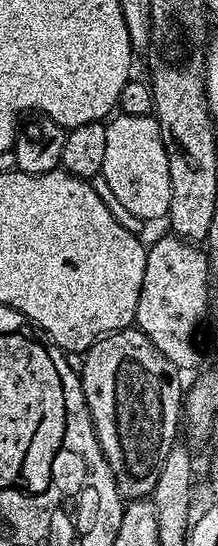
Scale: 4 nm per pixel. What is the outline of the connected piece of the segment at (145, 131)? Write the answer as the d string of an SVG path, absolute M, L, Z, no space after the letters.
M117 114L107 122L106 129L101 176L113 197L136 219L163 220L170 205L170 171L160 123L152 115L131 117L130 114Z

